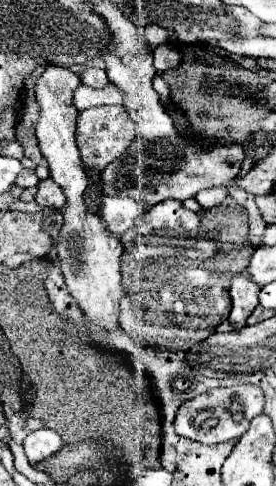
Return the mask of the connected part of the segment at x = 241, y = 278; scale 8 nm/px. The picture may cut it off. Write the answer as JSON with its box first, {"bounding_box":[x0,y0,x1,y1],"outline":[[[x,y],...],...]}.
{"bounding_box":[230,269,260,327],"outline":[[[242,269],[236,273],[230,281],[230,299],[232,299],[232,311],[230,311],[230,323],[234,327],[244,327],[248,315],[258,305],[258,293],[260,285],[256,285],[248,273],[248,269]]]}

